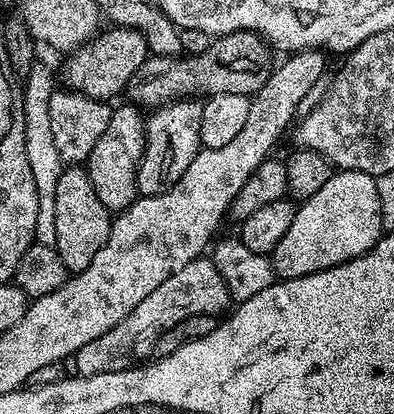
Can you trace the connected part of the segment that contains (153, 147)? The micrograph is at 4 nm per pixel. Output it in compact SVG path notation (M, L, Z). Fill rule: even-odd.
M199 98L178 99L157 107L147 116L144 125L144 152L136 174L136 190L141 196L166 193L190 169L190 161L202 150L200 130L202 109Z

